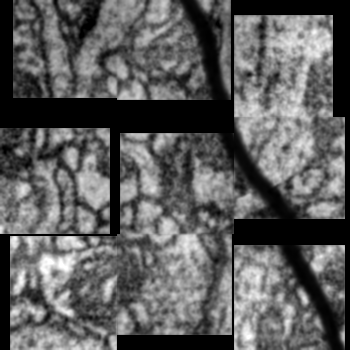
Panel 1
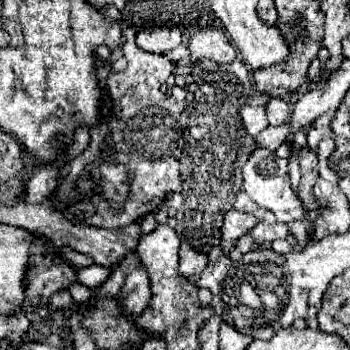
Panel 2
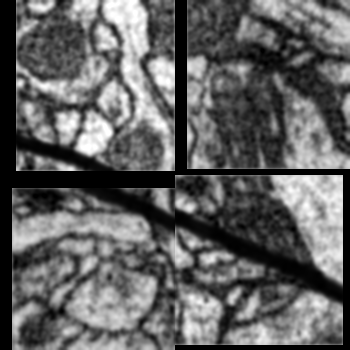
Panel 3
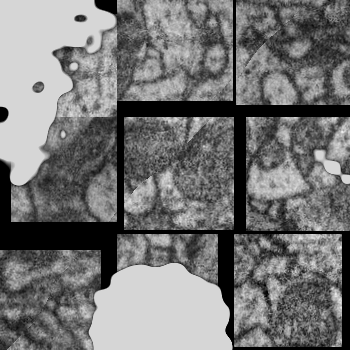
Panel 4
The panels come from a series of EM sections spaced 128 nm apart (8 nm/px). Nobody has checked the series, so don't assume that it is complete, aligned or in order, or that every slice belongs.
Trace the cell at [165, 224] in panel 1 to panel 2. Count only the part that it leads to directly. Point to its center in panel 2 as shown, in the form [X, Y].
[236, 224]

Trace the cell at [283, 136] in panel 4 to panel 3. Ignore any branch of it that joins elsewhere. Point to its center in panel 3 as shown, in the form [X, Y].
[113, 101]

